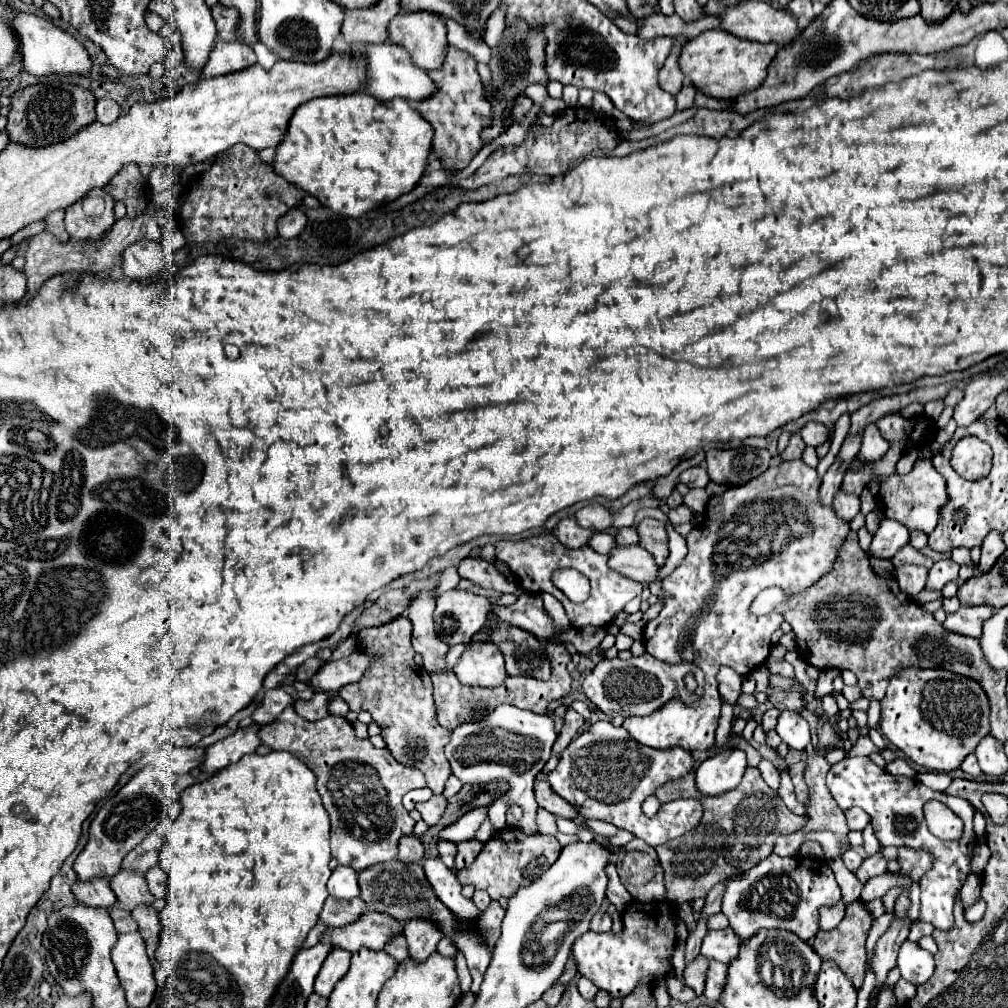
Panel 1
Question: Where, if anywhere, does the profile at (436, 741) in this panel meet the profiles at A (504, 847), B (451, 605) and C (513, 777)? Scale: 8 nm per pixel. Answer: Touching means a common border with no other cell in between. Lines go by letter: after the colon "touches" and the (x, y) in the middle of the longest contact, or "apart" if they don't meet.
A: apart
B: apart
C: touches (445, 755)

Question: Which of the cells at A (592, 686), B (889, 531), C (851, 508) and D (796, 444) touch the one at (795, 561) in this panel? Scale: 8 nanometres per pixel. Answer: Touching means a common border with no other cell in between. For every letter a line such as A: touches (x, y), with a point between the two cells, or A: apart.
A: touches (677, 663)
B: apart
C: touches (838, 516)
D: touches (791, 459)

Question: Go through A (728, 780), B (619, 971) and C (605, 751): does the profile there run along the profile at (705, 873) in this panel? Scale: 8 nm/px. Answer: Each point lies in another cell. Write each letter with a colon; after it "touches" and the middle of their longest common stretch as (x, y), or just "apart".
A: touches (721, 793)
B: touches (670, 903)
C: touches (693, 827)

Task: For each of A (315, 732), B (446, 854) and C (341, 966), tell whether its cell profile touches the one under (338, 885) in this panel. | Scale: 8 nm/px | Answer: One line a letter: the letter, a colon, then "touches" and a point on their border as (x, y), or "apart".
A: touches (350, 867)
B: apart
C: apart

